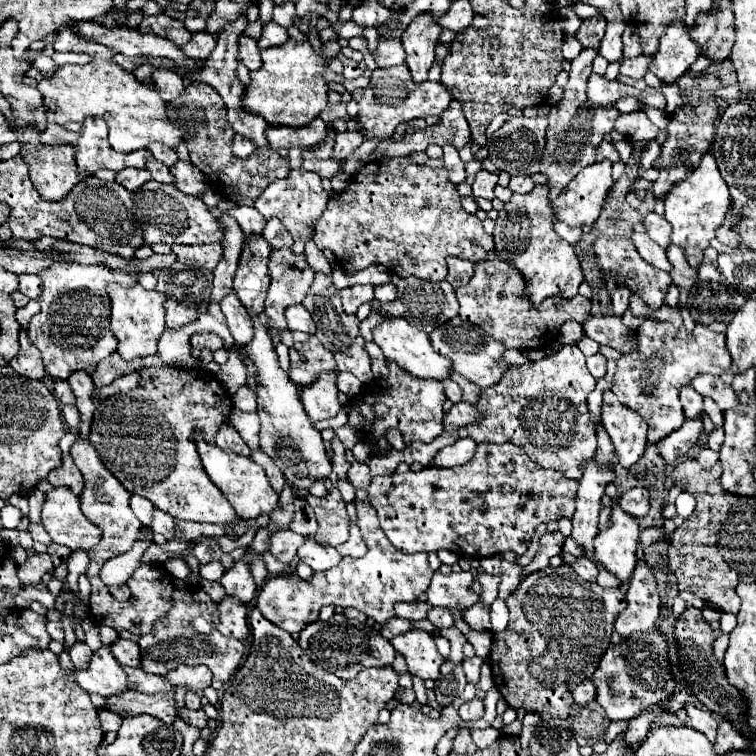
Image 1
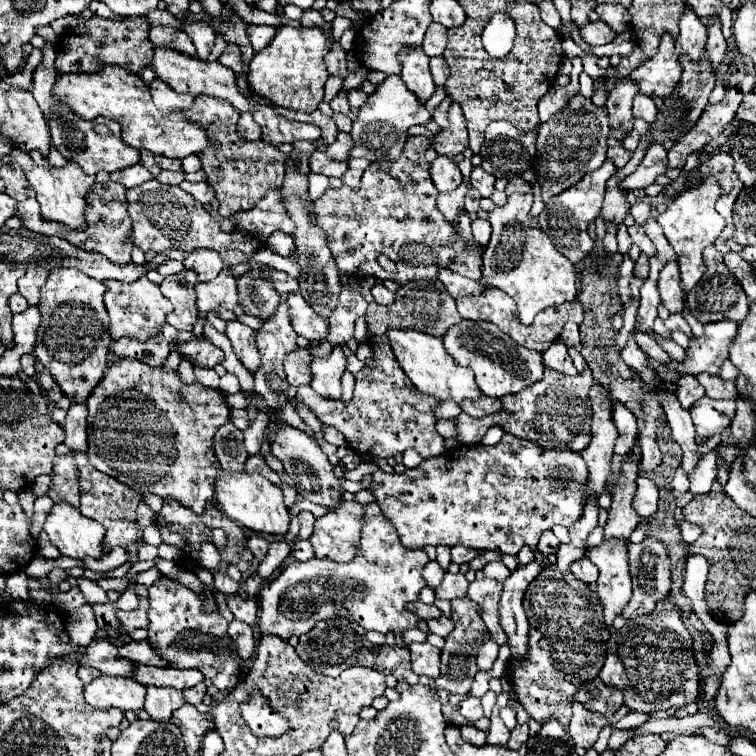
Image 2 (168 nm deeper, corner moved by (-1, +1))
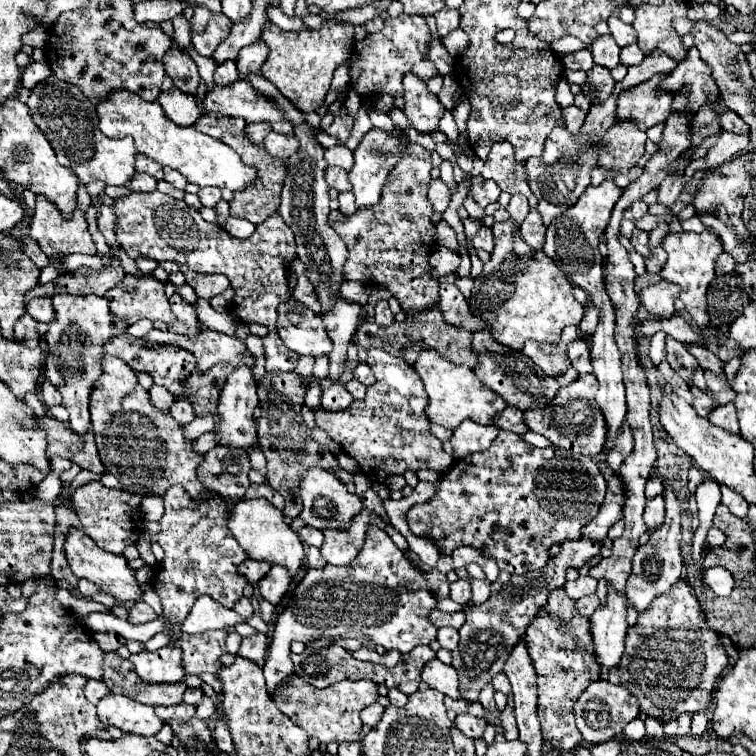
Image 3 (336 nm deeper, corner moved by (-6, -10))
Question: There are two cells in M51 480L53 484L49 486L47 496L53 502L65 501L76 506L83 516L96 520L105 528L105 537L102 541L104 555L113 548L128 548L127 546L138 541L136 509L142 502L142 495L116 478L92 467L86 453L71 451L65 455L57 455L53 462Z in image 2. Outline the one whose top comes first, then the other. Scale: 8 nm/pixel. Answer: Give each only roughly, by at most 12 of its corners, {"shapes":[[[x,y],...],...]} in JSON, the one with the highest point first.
{"shapes":[[[71,451],[83,516],[105,528],[104,555],[138,541],[140,492]],[[71,453],[55,457],[47,496],[80,506],[79,471]]]}

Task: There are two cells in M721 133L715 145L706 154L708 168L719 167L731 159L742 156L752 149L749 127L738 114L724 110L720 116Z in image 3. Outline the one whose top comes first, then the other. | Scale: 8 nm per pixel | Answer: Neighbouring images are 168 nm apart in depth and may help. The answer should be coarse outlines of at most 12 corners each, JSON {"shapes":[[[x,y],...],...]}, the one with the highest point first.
{"shapes":[[[724,110],[721,130],[749,134],[749,127],[738,114]],[[721,130],[706,154],[719,167],[752,149],[749,134]]]}

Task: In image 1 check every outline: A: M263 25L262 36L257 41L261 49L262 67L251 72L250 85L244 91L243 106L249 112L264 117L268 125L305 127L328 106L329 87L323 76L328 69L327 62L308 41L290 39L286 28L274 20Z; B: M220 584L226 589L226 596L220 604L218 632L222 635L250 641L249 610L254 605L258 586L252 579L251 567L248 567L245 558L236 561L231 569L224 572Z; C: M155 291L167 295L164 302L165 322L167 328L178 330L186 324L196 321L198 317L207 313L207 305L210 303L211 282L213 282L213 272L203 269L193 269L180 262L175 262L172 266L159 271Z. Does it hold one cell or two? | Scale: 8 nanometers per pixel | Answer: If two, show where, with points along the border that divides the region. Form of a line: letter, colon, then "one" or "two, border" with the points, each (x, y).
A: two, border (288, 37), (281, 44), (261, 50)
B: two, border (226, 595), (233, 596), (243, 605), (249, 607)
C: one

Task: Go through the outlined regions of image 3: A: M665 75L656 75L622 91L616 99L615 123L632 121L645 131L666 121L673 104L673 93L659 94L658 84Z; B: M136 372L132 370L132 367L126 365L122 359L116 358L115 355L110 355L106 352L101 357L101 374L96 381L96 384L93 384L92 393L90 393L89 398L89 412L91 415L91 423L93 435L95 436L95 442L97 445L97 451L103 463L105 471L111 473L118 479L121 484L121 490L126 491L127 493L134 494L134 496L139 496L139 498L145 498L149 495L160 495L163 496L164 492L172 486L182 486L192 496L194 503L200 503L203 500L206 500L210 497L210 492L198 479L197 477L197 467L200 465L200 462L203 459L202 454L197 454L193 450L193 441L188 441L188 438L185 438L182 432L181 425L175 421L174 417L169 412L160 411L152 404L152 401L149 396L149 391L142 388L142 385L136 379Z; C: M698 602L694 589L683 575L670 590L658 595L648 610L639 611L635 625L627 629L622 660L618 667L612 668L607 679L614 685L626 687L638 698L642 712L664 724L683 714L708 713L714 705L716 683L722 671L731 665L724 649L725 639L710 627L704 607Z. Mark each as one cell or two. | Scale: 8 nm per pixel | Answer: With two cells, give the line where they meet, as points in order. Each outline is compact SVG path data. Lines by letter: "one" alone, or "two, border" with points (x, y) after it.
A: one
B: one
C: one

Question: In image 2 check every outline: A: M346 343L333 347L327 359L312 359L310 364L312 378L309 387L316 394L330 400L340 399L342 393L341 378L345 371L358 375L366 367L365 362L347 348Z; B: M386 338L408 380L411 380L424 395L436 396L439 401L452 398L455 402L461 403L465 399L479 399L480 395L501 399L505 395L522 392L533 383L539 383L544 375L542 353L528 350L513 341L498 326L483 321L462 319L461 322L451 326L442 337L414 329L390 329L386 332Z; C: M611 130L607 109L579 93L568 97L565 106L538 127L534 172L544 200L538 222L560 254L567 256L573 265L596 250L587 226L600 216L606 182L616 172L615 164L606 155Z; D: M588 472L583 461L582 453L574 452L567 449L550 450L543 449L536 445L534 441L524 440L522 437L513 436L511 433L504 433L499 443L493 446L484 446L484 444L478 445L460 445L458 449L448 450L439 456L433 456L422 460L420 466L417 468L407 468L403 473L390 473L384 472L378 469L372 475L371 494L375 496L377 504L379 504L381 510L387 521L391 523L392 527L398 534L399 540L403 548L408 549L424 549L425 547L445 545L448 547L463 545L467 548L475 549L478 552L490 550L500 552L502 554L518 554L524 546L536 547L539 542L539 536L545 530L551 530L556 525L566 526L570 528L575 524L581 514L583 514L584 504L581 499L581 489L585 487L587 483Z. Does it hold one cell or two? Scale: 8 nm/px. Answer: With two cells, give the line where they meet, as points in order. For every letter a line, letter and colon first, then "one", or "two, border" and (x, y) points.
A: two, border (336, 346), (341, 349), (345, 356), (346, 370)
B: two, border (442, 337), (443, 347), (457, 362), (470, 369), (473, 373), (474, 382), (482, 394)
C: two, border (606, 158), (600, 165), (588, 171), (565, 190), (553, 195), (544, 203)
D: one

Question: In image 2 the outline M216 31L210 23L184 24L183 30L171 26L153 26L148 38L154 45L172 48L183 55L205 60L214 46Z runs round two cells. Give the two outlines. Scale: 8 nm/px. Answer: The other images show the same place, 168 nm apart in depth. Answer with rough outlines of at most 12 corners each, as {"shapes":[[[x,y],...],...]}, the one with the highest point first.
{"shapes":[[[210,23],[184,24],[196,58],[205,60],[214,46],[216,31]],[[153,26],[148,38],[196,57],[195,46],[183,30]]]}

